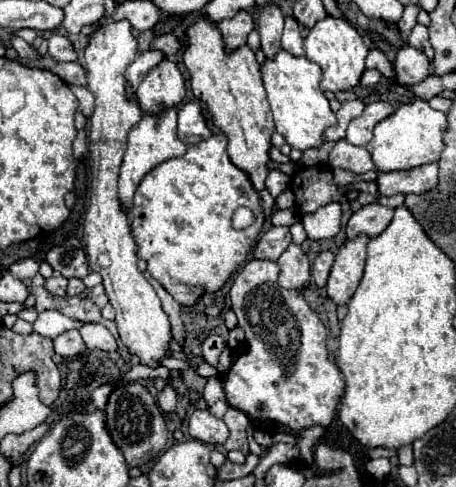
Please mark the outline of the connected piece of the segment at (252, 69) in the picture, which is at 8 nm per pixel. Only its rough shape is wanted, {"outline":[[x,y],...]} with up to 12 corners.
{"outline":[[206,18],[184,64],[228,136],[230,160],[264,190],[270,104],[248,46],[224,54]]}

